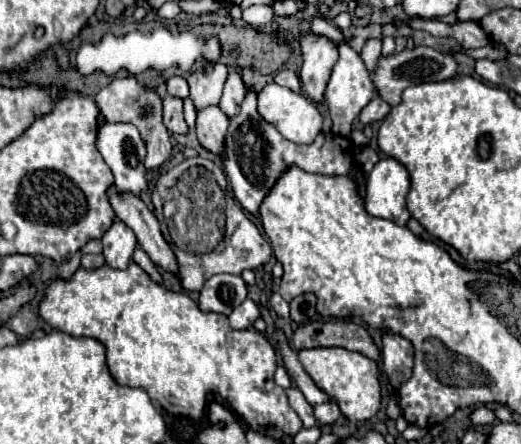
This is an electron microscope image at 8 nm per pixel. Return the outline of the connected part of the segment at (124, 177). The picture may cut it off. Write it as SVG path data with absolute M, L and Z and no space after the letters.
M103 124L97 134L97 150L103 160L109 164L115 176L115 186L119 194L141 194L147 190L147 168L145 168L145 142L139 136L139 130L131 124Z

